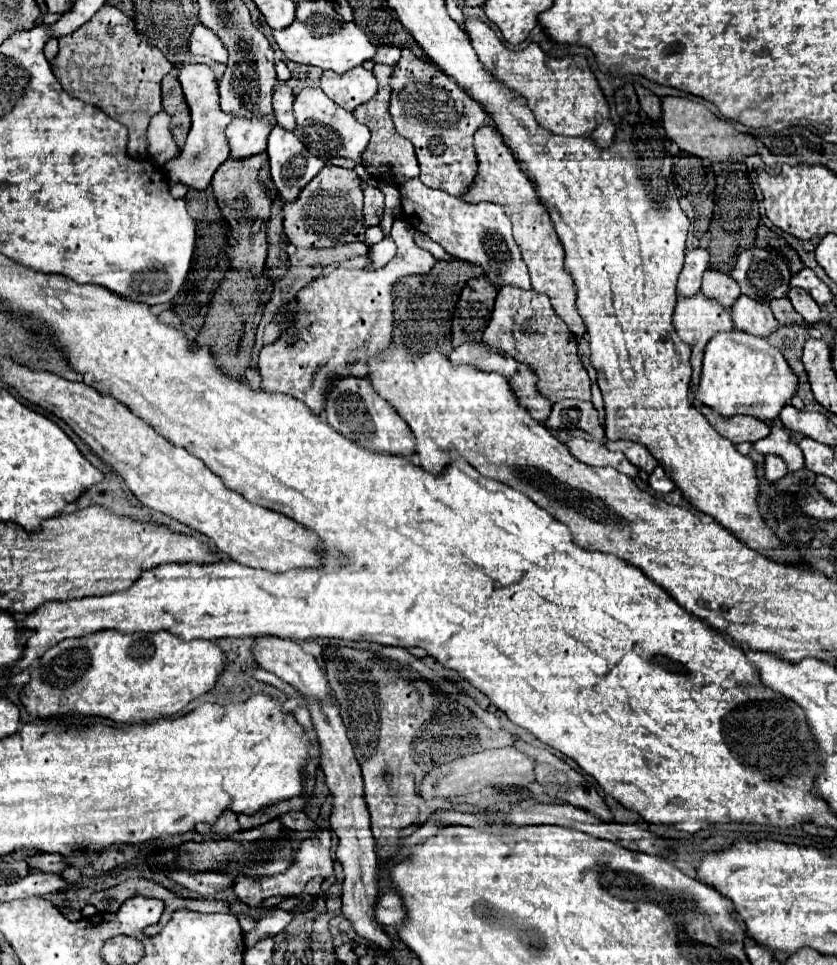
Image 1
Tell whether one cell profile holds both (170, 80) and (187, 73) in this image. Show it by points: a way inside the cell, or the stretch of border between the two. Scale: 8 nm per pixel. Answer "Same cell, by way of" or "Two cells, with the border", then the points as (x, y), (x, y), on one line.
Two cells, with the border (175, 71), (177, 73), (178, 80), (180, 81), (182, 90), (184, 91), (186, 102), (188, 103), (191, 114), (191, 127), (189, 127), (186, 133)

